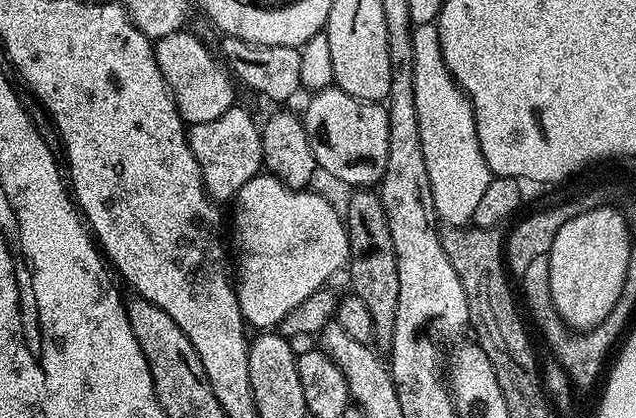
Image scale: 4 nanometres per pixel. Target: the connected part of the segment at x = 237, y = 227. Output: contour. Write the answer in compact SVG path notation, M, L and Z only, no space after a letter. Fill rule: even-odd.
M259 173L238 190L232 200L234 206L234 251L238 254L236 290L240 313L254 329L274 329L312 293L323 290L338 270L347 266L350 258L350 241L343 216L314 189L293 191L285 187L275 175Z

